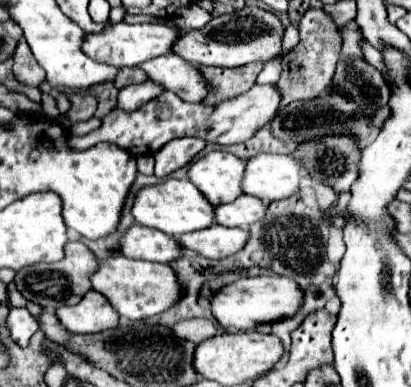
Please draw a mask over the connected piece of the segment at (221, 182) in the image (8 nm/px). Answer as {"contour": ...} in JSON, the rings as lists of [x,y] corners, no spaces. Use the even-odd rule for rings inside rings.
{"contour":[[[213,151],[189,165],[189,181],[205,195],[205,199],[215,207],[219,203],[229,203],[241,195],[241,177],[245,161],[237,159],[225,151]]]}

